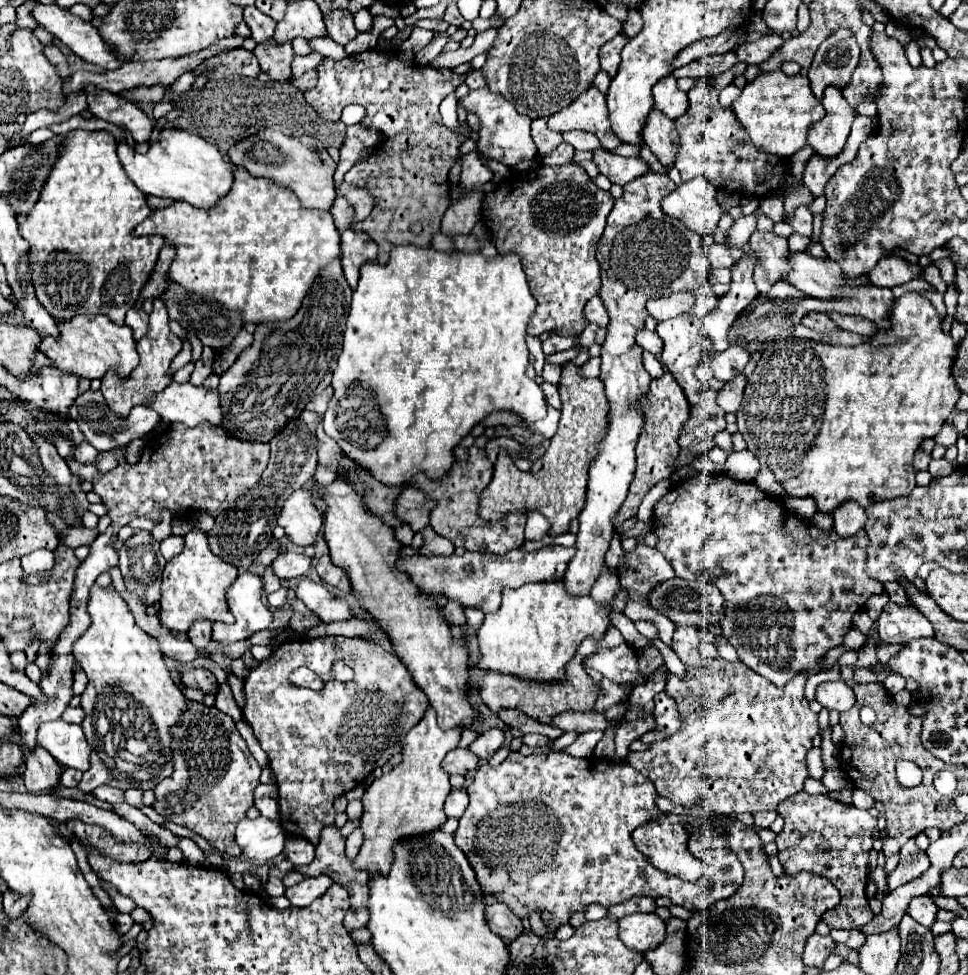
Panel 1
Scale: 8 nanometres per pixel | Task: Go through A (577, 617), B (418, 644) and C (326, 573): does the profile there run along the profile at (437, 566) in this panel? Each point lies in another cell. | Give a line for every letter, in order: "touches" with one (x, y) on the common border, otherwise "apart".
A: touches (517, 587)
B: touches (409, 579)
C: apart

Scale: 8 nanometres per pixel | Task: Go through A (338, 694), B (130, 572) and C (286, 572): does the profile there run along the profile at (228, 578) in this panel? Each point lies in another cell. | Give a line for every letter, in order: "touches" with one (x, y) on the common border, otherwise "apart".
A: apart
B: touches (161, 581)
C: apart

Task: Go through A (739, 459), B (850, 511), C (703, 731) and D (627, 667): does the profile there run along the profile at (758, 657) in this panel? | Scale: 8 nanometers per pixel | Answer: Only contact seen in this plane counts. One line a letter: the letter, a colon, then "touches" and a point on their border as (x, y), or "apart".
A: touches (735, 478)
B: touches (846, 536)
C: touches (767, 678)
D: apart

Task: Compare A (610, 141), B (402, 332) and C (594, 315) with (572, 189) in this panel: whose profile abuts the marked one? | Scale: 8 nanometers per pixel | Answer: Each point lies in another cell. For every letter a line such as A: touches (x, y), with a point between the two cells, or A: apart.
A: apart
B: touches (527, 284)
C: touches (585, 307)

